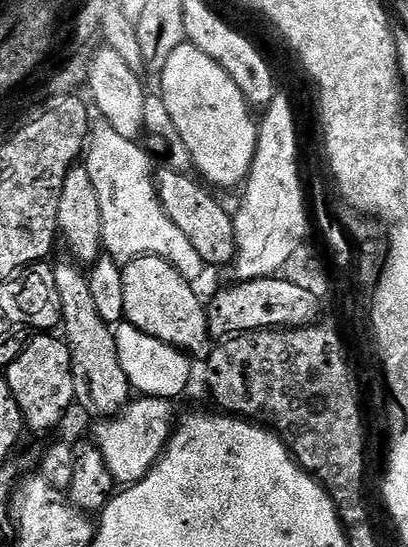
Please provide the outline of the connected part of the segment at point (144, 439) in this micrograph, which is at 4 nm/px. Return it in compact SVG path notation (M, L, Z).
M139 397L128 402L118 415L98 424L99 428L96 429L93 439L101 449L105 465L115 478L116 484L140 483L159 462L167 447L167 440L171 437L173 420L176 418L171 407L174 406L170 399Z

